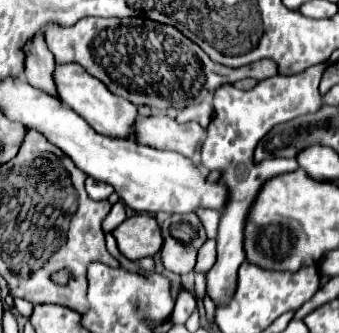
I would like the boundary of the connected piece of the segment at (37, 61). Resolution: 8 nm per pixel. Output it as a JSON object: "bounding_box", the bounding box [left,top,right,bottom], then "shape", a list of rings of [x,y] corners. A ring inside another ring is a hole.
{"bounding_box":[24,35,60,99],"shape":[[[38,35],[38,39],[34,39],[34,41],[30,41],[26,45],[24,79],[32,87],[52,95],[54,99],[60,99],[56,83],[54,83],[54,71],[56,71],[54,57],[50,55],[50,51],[48,51],[48,47],[44,43],[44,35]]]}

